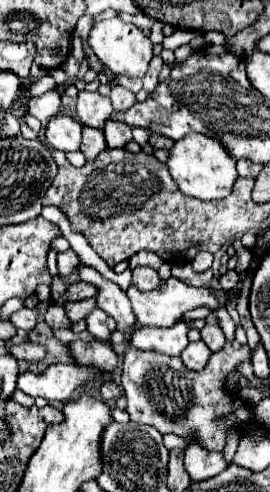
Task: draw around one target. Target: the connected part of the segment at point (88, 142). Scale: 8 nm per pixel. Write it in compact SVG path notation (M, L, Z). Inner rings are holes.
M92 128L82 130L80 152L86 156L86 160L94 160L104 148L106 148L104 146L104 136L100 134L100 130L92 130Z

